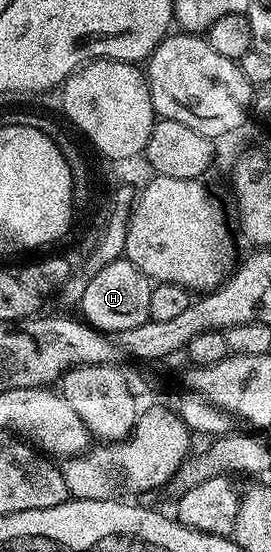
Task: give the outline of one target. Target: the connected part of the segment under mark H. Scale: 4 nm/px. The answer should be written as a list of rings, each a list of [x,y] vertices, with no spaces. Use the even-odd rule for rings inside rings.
[[[127,257],[118,258],[93,272],[92,280],[83,284],[78,304],[78,311],[81,311],[79,314],[91,326],[97,331],[111,333],[134,329],[148,322],[153,284],[147,275],[143,275]]]

